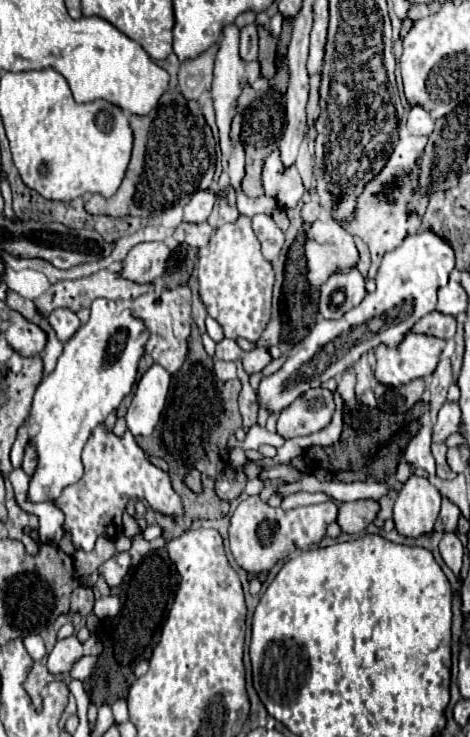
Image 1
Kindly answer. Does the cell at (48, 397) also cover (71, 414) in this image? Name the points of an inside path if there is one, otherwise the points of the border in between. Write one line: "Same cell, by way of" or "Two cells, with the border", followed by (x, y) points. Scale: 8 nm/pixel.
Same cell, by way of (60, 403)

